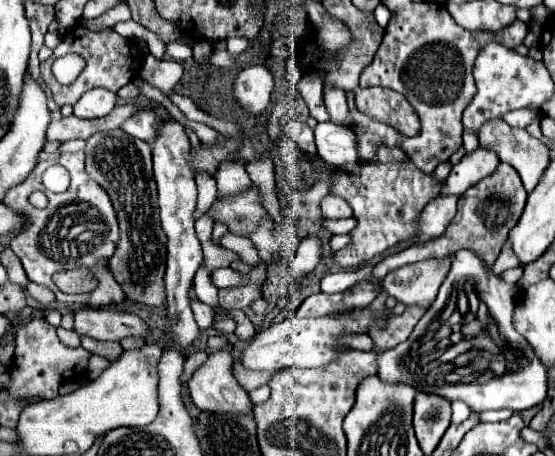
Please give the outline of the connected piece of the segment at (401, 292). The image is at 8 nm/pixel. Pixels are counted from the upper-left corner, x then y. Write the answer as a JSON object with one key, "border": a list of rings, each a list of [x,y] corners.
{"border":[[[451,258],[407,264],[387,274],[385,280],[381,280],[381,290],[385,290],[389,296],[395,296],[397,302],[403,302],[405,306],[431,306],[441,282],[445,280],[445,274],[449,272],[449,266]]]}

